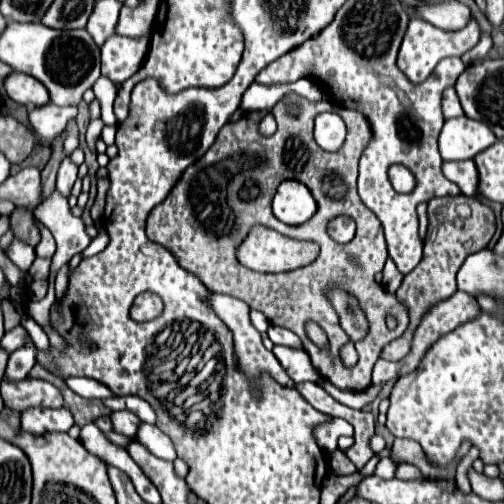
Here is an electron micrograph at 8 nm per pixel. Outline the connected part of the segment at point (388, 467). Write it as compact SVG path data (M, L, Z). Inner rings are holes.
M386 457L386 459L380 459L380 463L376 465L374 475L378 475L380 479L392 479L394 471L396 471L396 465Z

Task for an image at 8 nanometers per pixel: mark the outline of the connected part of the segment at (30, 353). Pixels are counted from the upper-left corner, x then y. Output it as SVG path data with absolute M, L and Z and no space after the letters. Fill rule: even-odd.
M28 337L26 343L10 355L4 379L12 379L12 381L24 379L24 377L30 373L30 369L34 367L34 363L36 363L36 345L34 345L34 341Z

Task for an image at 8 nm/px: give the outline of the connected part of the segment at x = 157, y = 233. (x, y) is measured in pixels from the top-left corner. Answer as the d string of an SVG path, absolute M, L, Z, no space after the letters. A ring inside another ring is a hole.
M286 97L278 101L270 111L278 123L278 129L270 137L262 137L260 121L266 117L266 111L250 111L244 113L242 119L224 125L220 137L216 137L216 145L184 171L184 177L176 183L176 189L168 195L168 201L160 203L148 215L146 235L150 241L164 245L170 249L186 271L200 277L200 281L214 293L224 293L248 303L250 309L262 311L272 325L286 327L294 331L304 351L310 355L314 369L320 377L328 379L340 391L356 391L364 393L372 387L372 367L380 359L382 349L398 339L408 323L408 309L400 303L396 293L384 289L382 283L376 283L374 275L384 269L384 261L388 257L386 239L380 221L374 213L360 201L356 191L356 177L358 177L358 159L362 155L364 145L368 143L370 129L368 121L362 113L342 109L332 101L292 101ZM290 107L298 107L296 115L290 115ZM324 111L336 111L346 127L346 143L340 151L328 153L318 147L314 141L314 119ZM284 179L296 179L304 183L318 203L318 211L312 219L302 225L290 227L278 221L272 213L272 193L276 193L278 185ZM338 215L348 215L356 221L356 235L350 243L338 243L330 237L328 225ZM254 225L270 227L282 235L288 235L298 241L316 241L320 247L318 257L292 273L258 273L242 265L236 257L240 243L248 237ZM350 255L358 257L360 267L352 267ZM340 283L348 287L346 291L356 295L366 309L366 317L370 321L370 333L364 341L354 343L358 351L358 363L354 367L346 367L340 359L340 349L348 343L348 335L340 329L336 311L326 301L324 291L328 285ZM392 313L398 319L398 327L390 331L386 327L386 315ZM306 321L316 321L328 335L330 341L330 357L328 351L318 349L304 331Z

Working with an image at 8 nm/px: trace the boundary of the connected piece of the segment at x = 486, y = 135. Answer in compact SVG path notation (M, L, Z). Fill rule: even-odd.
M468 117L448 119L442 127L438 145L444 161L474 159L478 153L496 143L496 135L482 121Z

